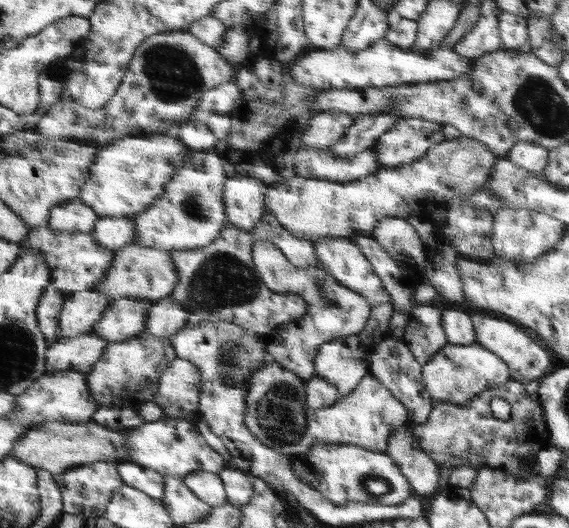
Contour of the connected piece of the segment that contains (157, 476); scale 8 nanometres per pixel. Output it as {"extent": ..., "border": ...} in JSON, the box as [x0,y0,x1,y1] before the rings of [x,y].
{"extent":[116,461,165,499],"border":[[[119,461],[116,468],[123,484],[135,486],[151,497],[162,499],[165,496],[165,477],[158,470],[127,461]]]}

